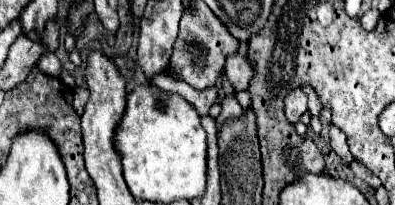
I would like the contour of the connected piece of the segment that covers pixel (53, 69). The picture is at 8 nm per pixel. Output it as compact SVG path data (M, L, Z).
M44 53L44 55L40 57L40 61L38 61L38 69L40 69L42 73L48 73L48 75L58 77L62 65L60 65L60 61L58 61L58 57L56 57L54 53Z

